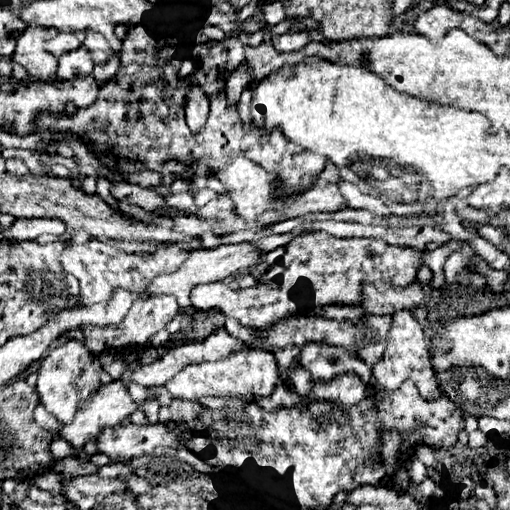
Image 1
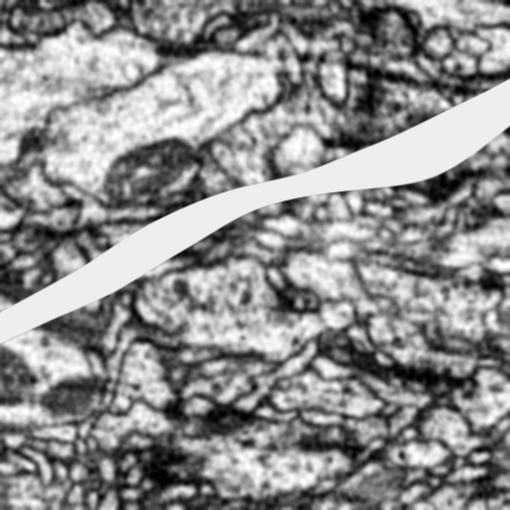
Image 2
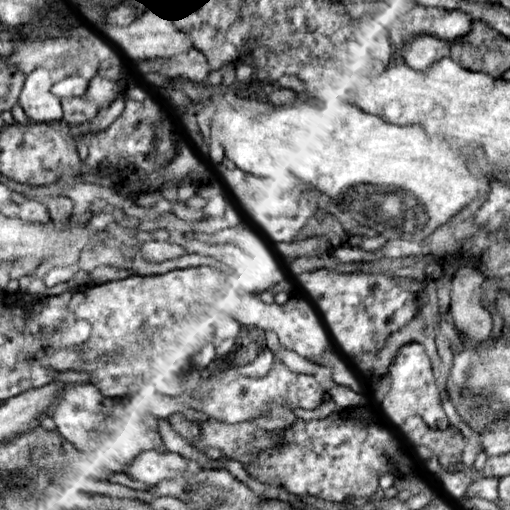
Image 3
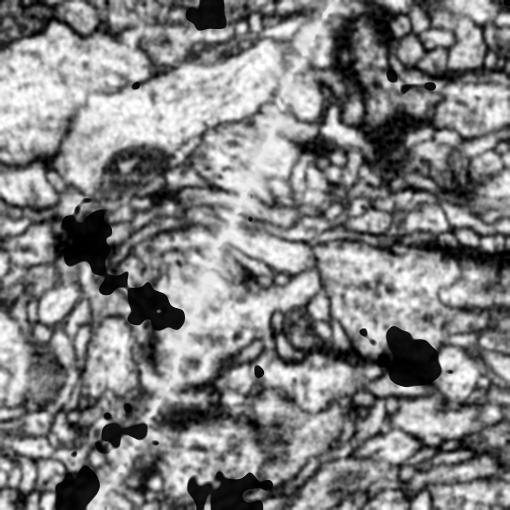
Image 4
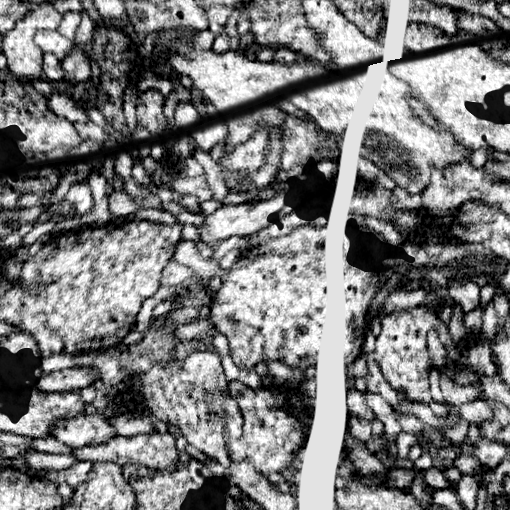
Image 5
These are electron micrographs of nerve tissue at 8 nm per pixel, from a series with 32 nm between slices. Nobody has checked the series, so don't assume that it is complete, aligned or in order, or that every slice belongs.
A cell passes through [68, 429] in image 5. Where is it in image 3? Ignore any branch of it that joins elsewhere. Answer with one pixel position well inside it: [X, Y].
[151, 468]

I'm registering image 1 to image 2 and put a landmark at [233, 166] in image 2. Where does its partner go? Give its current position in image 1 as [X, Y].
[303, 183]

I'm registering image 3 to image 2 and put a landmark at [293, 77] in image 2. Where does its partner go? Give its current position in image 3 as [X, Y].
[219, 149]

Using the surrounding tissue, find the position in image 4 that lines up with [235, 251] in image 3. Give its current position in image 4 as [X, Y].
[302, 225]

